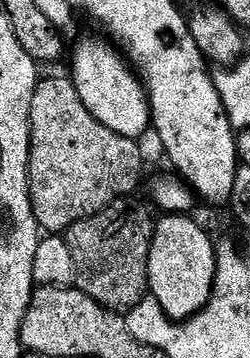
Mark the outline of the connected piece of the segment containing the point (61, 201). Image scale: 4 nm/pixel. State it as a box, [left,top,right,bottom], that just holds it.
[30,78,144,233]

